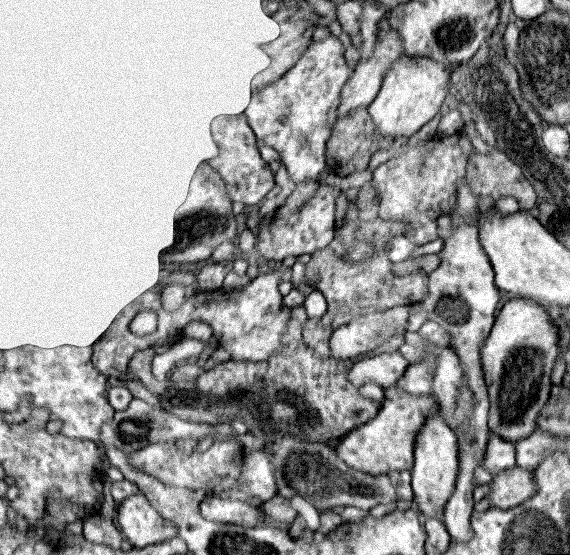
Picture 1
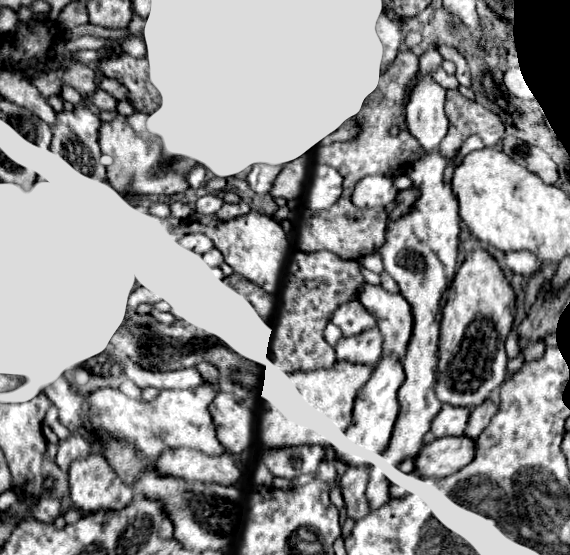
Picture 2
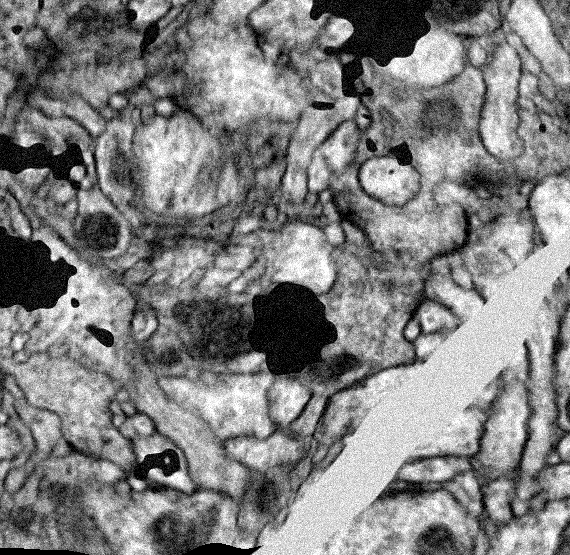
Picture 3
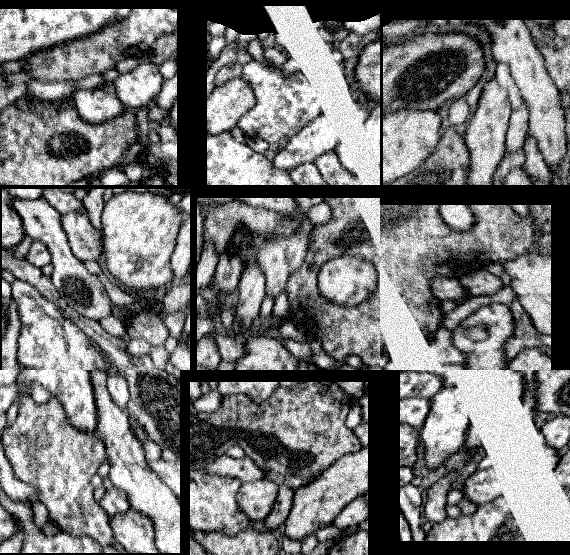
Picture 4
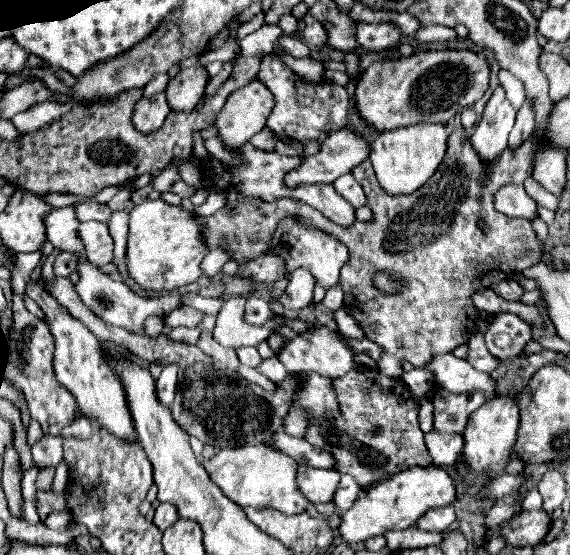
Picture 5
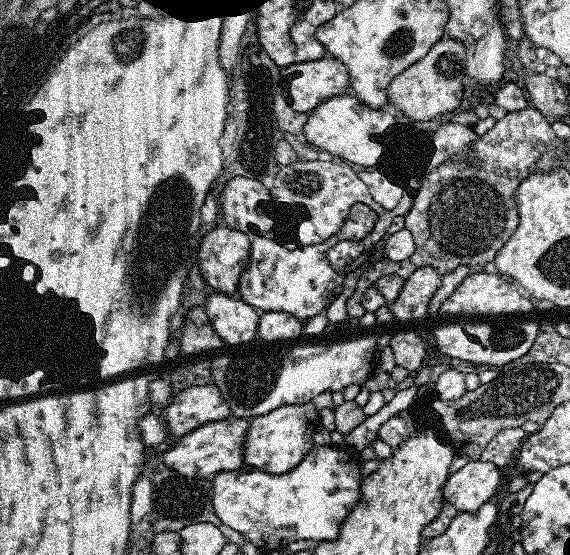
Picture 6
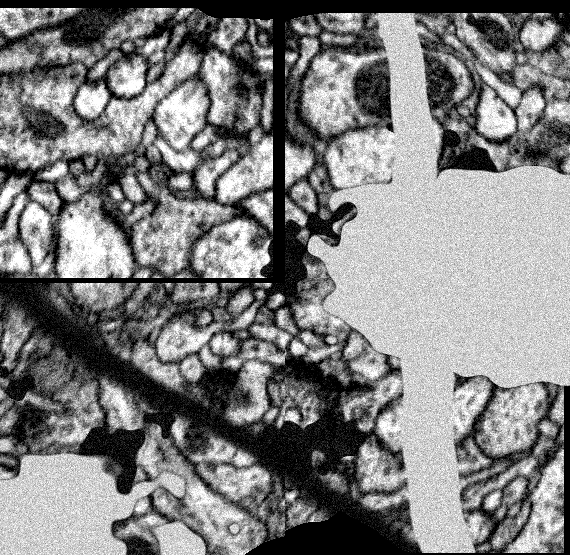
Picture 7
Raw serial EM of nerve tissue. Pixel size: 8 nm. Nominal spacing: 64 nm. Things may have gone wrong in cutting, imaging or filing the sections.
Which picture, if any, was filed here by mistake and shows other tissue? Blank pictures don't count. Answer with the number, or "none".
6

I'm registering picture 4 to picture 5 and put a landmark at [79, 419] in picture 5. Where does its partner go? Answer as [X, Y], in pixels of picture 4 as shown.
[34, 377]

